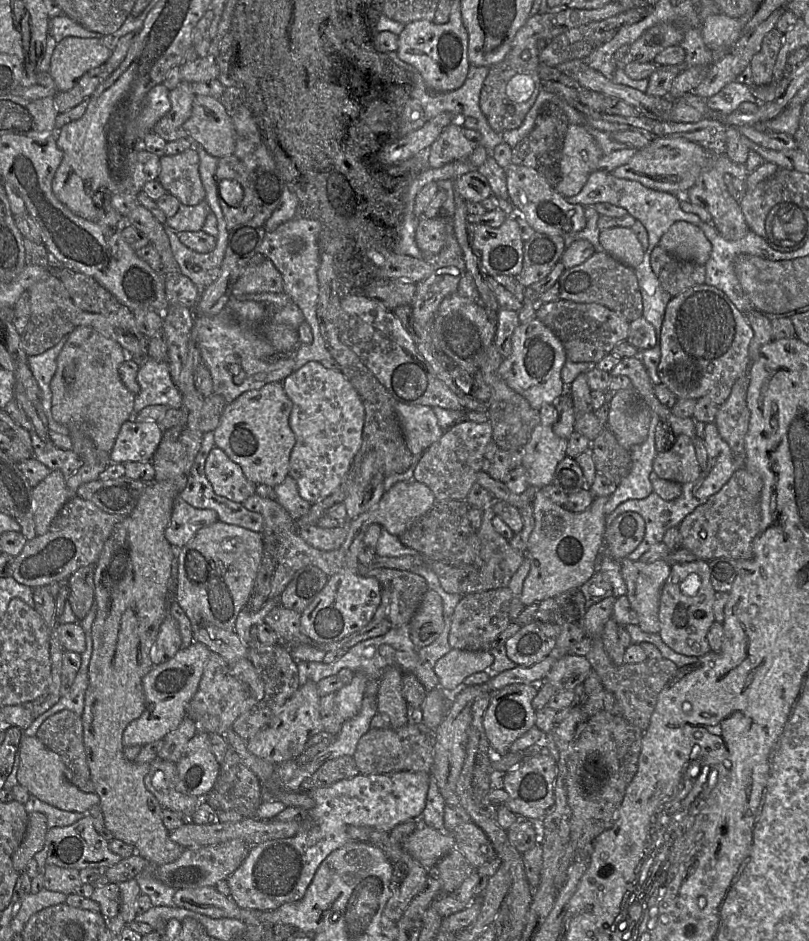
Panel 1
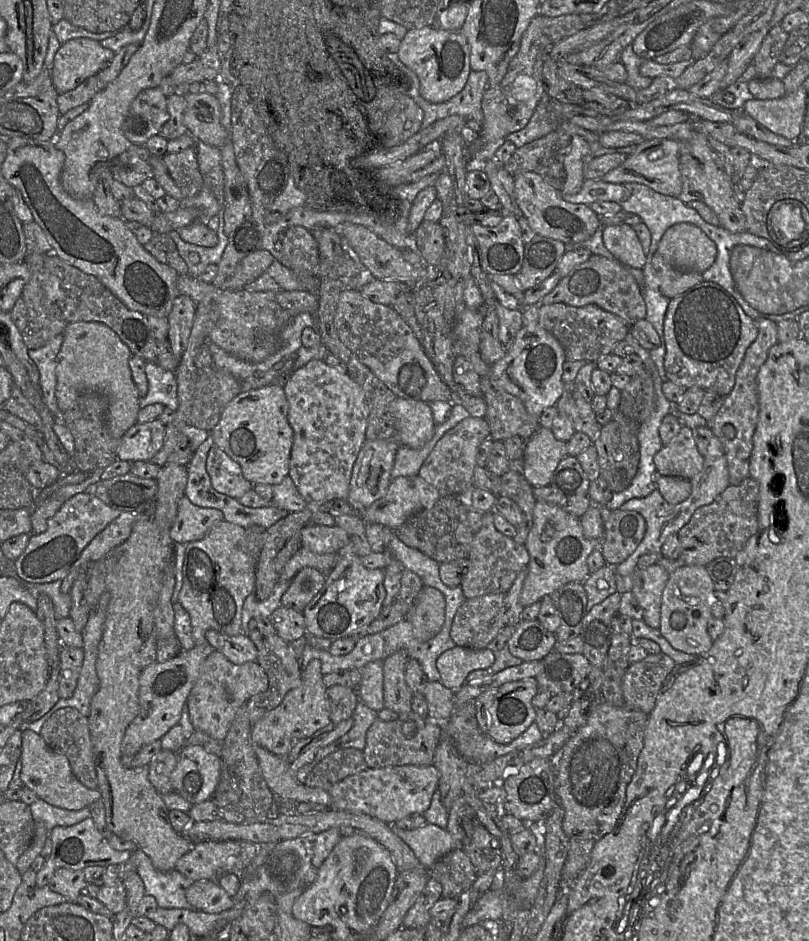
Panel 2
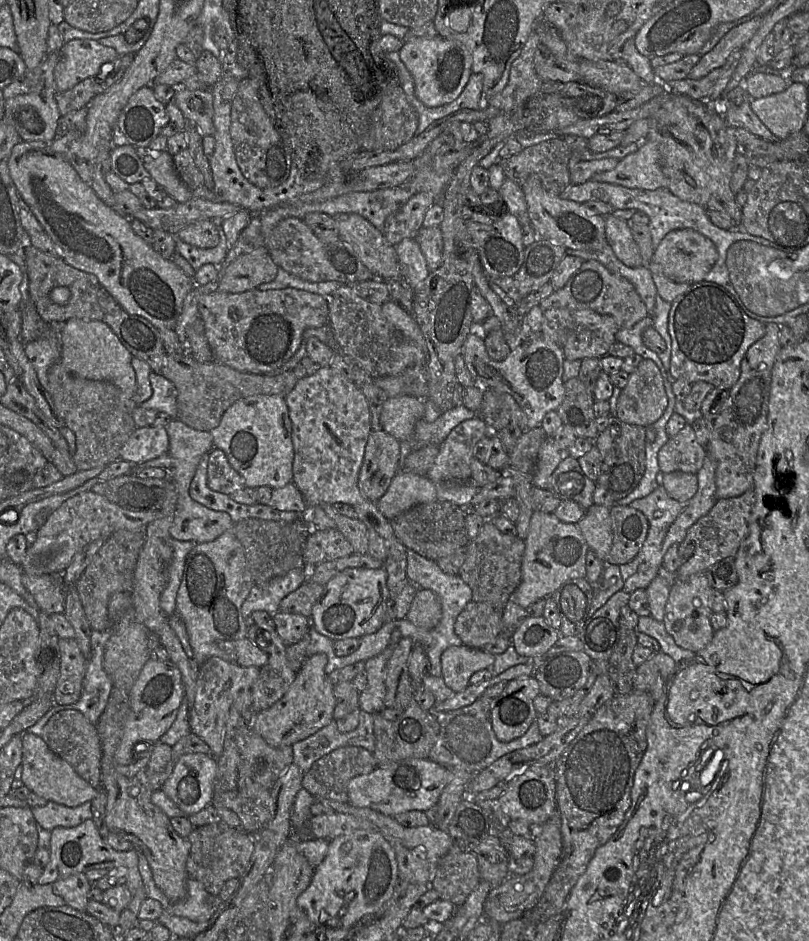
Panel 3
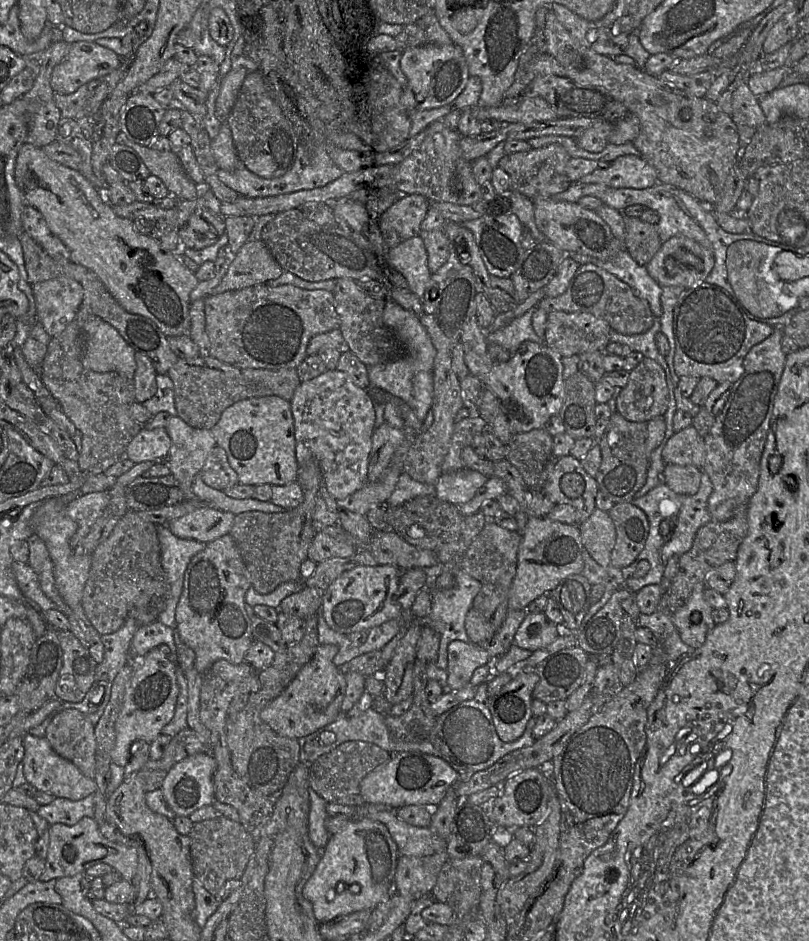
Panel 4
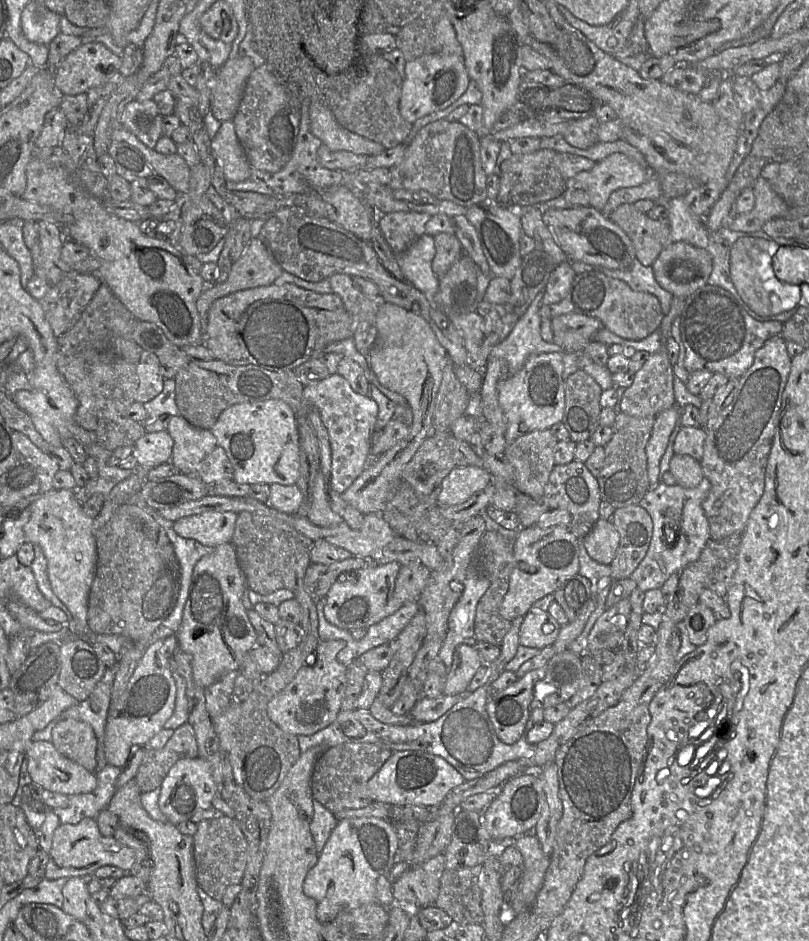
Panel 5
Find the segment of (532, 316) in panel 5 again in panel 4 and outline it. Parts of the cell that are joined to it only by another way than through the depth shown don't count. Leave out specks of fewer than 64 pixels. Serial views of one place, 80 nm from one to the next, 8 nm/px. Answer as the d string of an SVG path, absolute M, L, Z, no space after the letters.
M530 308L526 313L517 317L505 327L486 333L487 346L497 344L514 354L522 343L531 341L538 344L545 344L544 339L540 338L532 327L532 316L535 308Z

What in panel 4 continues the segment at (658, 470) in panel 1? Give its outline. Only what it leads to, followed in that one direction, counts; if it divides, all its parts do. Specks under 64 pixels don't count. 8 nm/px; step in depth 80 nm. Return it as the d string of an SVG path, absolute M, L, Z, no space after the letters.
M692 425L675 432L663 448L662 459L665 464L692 465L701 469L705 460L704 438Z

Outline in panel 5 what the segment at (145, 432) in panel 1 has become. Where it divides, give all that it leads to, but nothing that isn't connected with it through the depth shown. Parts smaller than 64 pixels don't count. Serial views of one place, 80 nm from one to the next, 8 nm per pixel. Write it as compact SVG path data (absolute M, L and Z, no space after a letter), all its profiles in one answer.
M166 430L146 432L134 444L131 455L136 458L137 467L151 469L170 462L173 445L174 441Z

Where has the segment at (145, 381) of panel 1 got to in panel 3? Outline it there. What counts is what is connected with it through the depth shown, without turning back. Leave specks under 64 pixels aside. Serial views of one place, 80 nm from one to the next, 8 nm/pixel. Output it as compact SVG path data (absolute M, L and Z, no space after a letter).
M151 372L149 380L153 390L150 399L143 402L140 407L157 412L165 412L172 419L177 418L177 390L174 384L161 373Z

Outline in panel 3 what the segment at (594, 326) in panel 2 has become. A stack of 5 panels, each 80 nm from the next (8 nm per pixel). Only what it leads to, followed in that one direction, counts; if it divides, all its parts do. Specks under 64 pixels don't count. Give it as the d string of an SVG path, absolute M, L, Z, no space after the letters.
M550 308L544 311L541 333L546 340L556 344L566 360L602 358L608 355L610 347L616 342L615 334L620 329L615 319L609 315L592 310L572 310Z

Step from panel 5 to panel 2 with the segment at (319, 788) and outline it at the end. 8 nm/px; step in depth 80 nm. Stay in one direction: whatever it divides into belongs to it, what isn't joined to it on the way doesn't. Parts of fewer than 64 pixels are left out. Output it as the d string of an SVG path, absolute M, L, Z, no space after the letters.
M339 749L323 758L307 775L303 784L329 791L343 779L369 769L362 750Z

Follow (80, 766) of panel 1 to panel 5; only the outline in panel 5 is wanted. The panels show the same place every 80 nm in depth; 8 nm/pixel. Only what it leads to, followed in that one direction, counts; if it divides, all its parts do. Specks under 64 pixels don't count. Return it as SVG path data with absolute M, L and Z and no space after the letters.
M72 718L61 720L52 730L51 743L63 756L95 773L97 737L91 725Z

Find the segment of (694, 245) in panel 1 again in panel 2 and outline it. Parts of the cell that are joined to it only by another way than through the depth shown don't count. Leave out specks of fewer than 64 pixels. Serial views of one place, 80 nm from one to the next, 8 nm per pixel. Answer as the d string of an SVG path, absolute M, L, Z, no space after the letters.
M677 223L665 231L657 252L679 271L703 273L714 263L717 246L698 226Z

